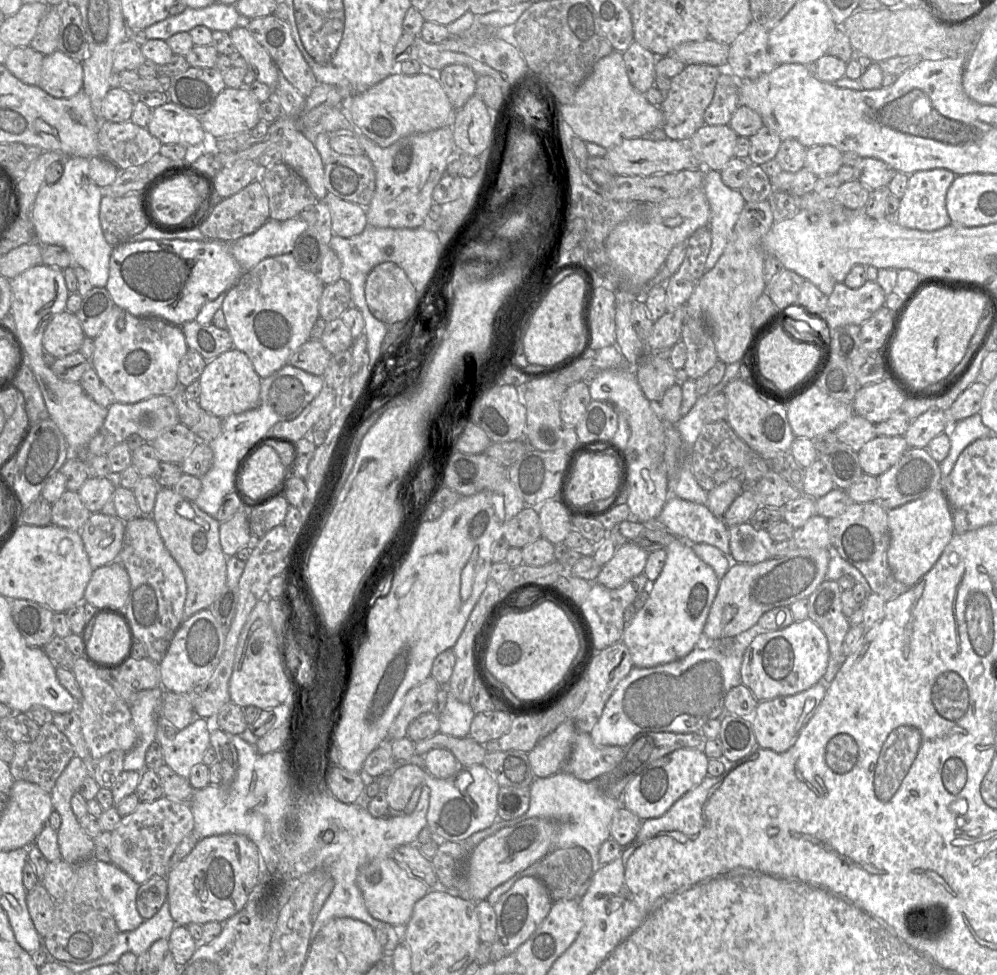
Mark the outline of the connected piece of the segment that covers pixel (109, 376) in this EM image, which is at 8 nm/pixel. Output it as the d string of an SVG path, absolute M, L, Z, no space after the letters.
M117 305L113 307L101 332L94 338L95 350L90 362L101 381L112 391L116 402L139 402L168 394L178 386L178 366L189 350L180 326L154 317L136 317Z

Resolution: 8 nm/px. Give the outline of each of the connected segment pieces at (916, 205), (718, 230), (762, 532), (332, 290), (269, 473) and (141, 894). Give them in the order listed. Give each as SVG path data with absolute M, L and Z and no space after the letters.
M947 169L917 171L909 175L906 191L900 199L895 221L902 227L935 231L952 224L946 208L946 195L956 175Z
M706 170L703 191L710 205L709 222L712 244L705 264L705 271L710 271L722 256L746 202L739 190L727 187L721 173Z
M746 522L730 527L729 532L732 562L755 564L773 557L775 542L766 529L755 528L749 522Z
M340 278L335 283L325 285L319 302L319 316L330 322L339 318L351 306L350 284Z
M264 446L245 459L236 487L247 499L258 497L279 483L286 468L273 446Z
M166 876L153 877L142 883L136 895L136 907L145 920L153 917L162 907L168 896Z

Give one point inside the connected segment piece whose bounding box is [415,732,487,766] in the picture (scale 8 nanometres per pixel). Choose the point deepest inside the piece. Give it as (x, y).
(467, 751)

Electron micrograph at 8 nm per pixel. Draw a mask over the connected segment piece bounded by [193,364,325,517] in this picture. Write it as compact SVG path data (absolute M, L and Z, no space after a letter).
M285 365L267 378L261 379L260 404L240 414L222 418L220 435L208 442L213 451L213 464L210 470L200 477L202 488L193 501L198 508L215 517L223 498L233 492L232 478L238 459L247 448L278 422L295 419L320 393L325 386L322 376L308 373L292 365Z

